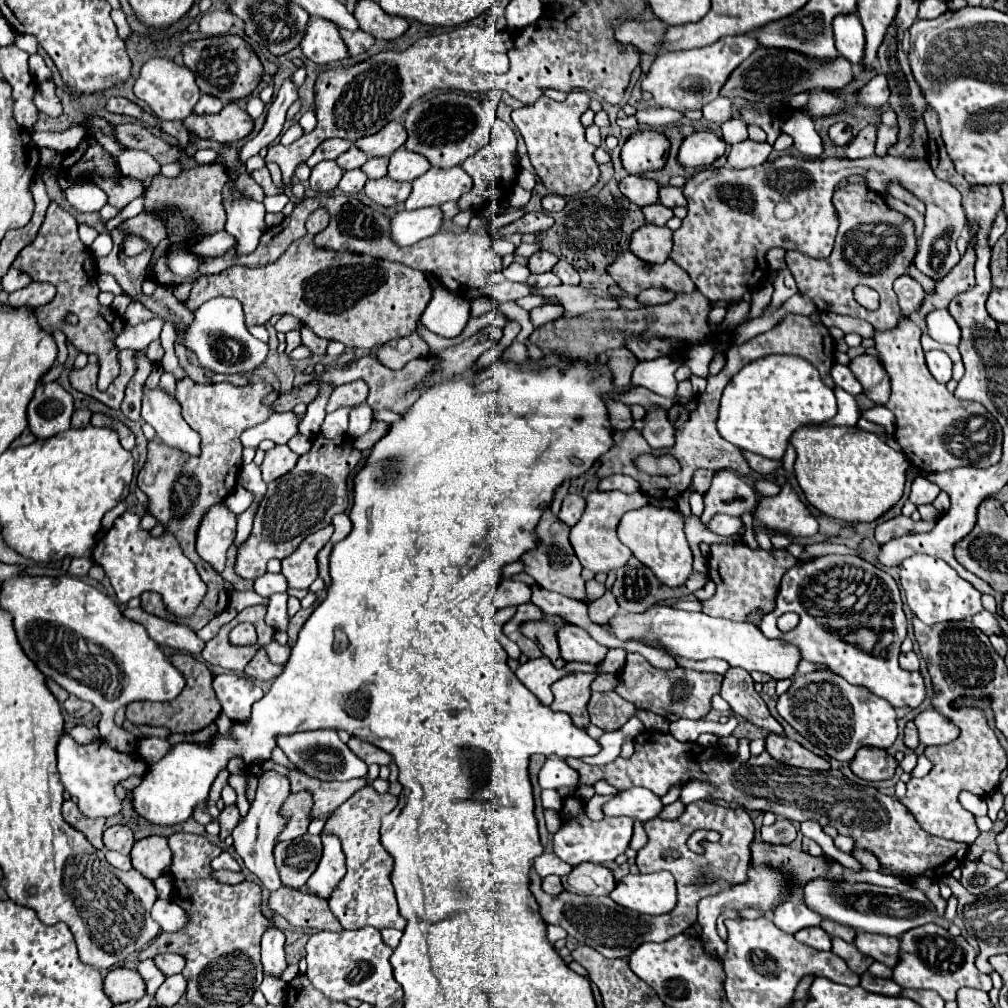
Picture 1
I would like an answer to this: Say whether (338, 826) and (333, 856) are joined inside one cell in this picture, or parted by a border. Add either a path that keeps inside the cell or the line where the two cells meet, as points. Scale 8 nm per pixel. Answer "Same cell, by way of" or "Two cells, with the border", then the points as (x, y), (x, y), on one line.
Two cells, with the border (321, 835), (332, 835), (340, 839), (347, 866), (347, 875), (343, 877), (338, 887), (331, 893), (328, 901)

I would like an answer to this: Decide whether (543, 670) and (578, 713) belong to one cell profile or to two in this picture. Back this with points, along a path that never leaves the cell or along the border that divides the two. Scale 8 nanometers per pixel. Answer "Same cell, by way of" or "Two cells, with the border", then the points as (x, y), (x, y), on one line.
Two cells, with the border (550, 707), (554, 701), (551, 689), (552, 684), (569, 673), (584, 673)

